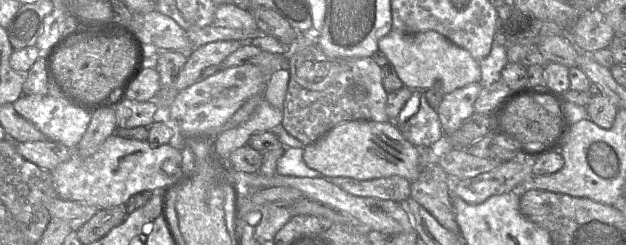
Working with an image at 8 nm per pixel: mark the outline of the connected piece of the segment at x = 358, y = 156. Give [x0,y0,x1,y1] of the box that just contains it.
[303,120,421,183]

